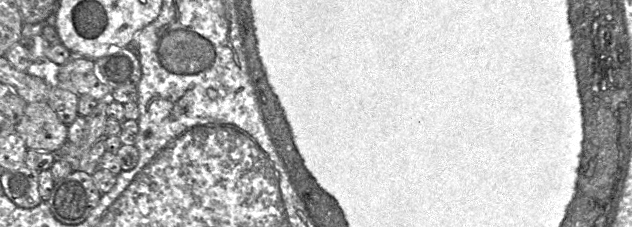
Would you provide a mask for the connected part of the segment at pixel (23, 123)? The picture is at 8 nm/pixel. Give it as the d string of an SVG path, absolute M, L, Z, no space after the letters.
M49 102L27 104L16 126L28 149L56 153L68 139L68 125L64 124Z

